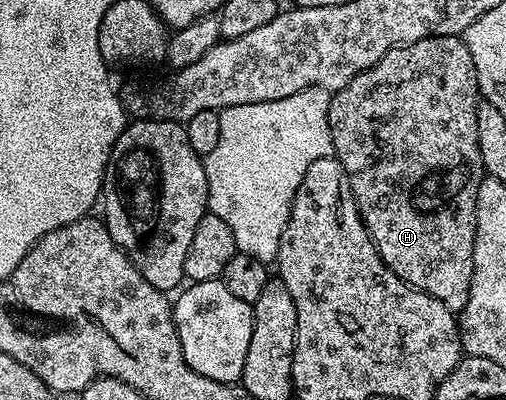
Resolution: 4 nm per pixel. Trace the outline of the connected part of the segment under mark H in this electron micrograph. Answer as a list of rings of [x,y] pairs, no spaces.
[[[429,36],[420,42],[412,42],[388,50],[388,54],[384,54],[384,58],[380,58],[380,62],[376,62],[368,70],[356,74],[356,78],[352,78],[352,82],[348,82],[348,86],[333,93],[328,110],[334,156],[344,166],[344,170],[348,174],[352,194],[356,198],[358,213],[366,223],[366,233],[372,238],[380,258],[405,284],[410,284],[424,294],[444,302],[444,306],[448,306],[448,310],[455,314],[461,313],[462,307],[468,302],[468,294],[472,290],[474,243],[476,242],[476,198],[478,197],[478,187],[484,178],[482,159],[480,158],[480,142],[476,138],[476,110],[479,103],[478,75],[465,39],[462,36]]]

